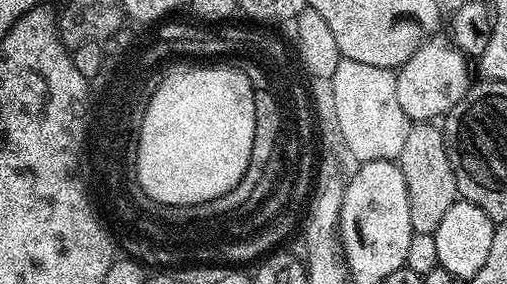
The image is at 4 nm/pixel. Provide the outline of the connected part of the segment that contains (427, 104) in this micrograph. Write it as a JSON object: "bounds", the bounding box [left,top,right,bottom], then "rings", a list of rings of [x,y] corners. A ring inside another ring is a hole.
{"bounds":[396,40,469,124],"rings":[[[435,40],[424,41],[417,53],[404,66],[398,67],[396,73],[397,101],[401,111],[415,124],[442,119],[466,96],[469,89],[468,59],[450,41],[431,41]]]}

